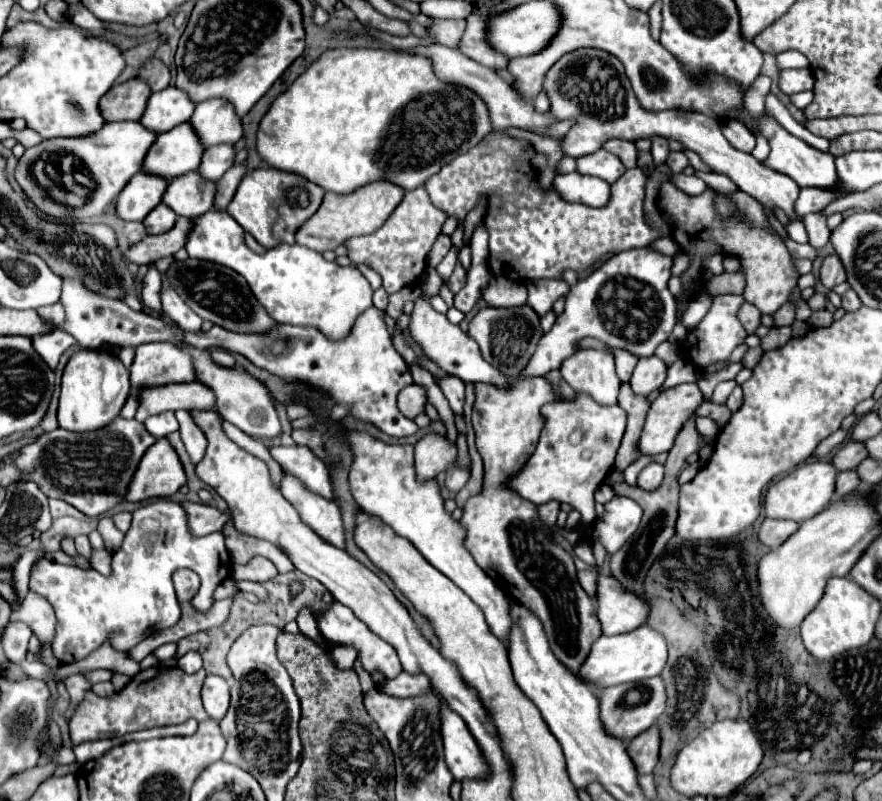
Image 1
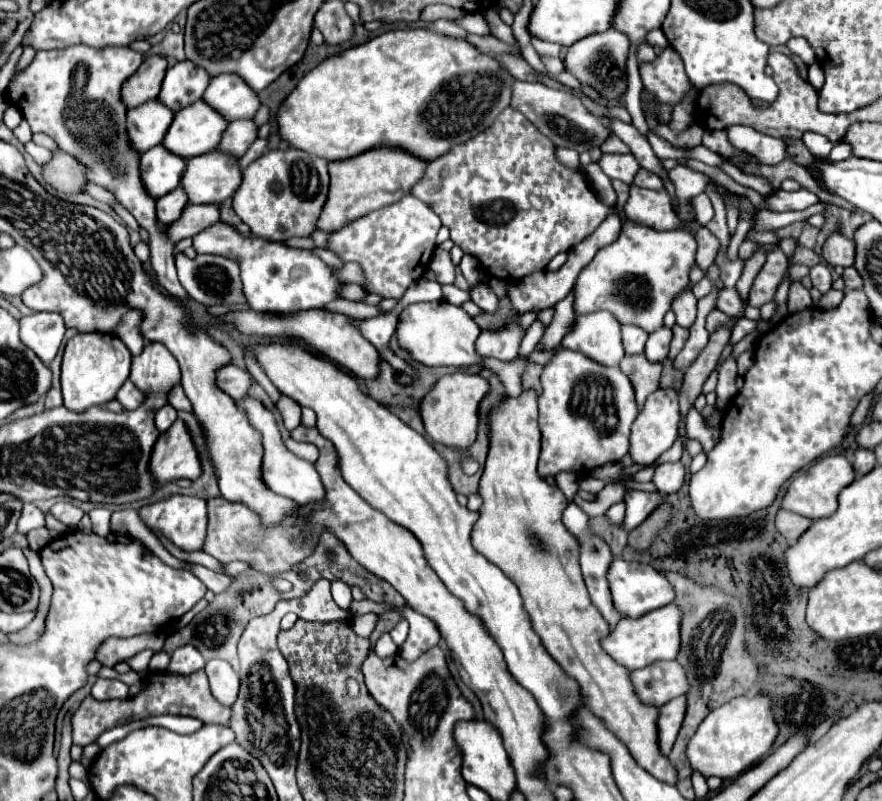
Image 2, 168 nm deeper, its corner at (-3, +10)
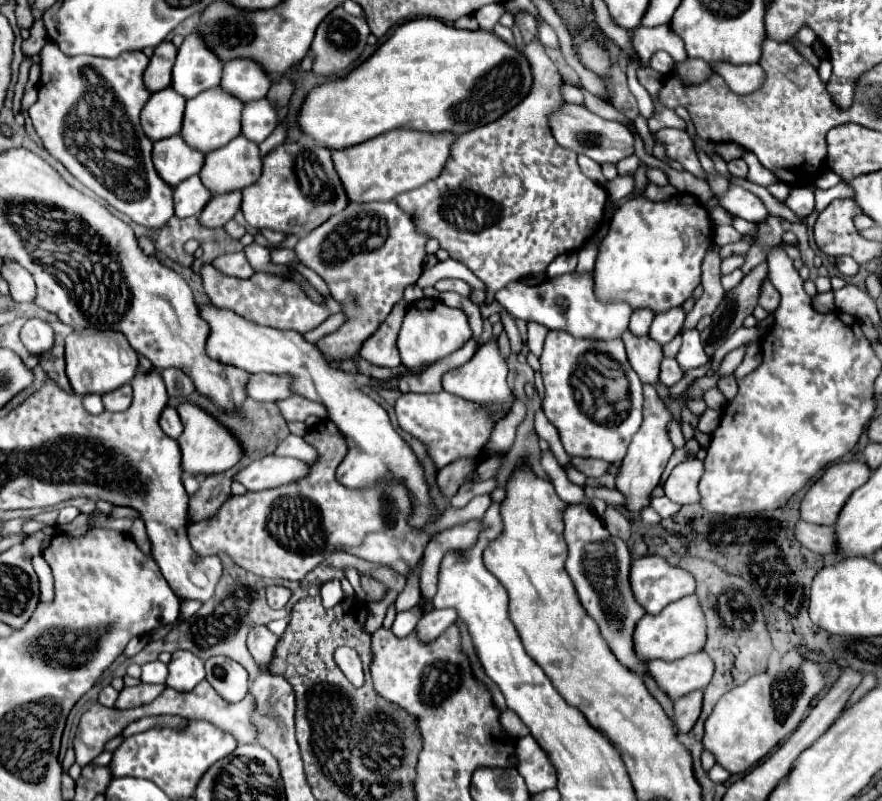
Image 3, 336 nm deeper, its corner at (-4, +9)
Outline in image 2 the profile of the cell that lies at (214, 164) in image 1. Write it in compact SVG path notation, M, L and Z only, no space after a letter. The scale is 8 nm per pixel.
M250 118L234 120L224 132L218 148L224 148L224 152L236 152L236 156L244 156L244 152L256 138L258 138L258 126L254 124L254 120Z

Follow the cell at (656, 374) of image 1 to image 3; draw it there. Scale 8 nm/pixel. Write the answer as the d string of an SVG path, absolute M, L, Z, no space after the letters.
M681 307L669 309L667 313L659 313L659 315L653 319L649 337L653 337L659 345L667 345L667 343L681 331L683 321L685 321L685 313L683 313Z

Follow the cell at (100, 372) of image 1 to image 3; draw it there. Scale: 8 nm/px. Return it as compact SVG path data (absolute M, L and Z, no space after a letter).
M73 331L65 339L65 361L67 377L77 395L103 395L125 383L129 383L137 371L137 353L129 341L117 331Z

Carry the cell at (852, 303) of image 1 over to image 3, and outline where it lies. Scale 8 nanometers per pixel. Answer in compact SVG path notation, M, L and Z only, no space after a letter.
M839 257L837 259L837 269L839 269L839 273L843 277L853 277L853 275L857 275L859 265L851 257Z

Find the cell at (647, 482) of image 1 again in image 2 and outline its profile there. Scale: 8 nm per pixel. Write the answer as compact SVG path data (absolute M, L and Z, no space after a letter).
M666 462L656 468L652 482L662 494L676 494L680 492L684 478L686 478L686 468L682 466L682 462Z

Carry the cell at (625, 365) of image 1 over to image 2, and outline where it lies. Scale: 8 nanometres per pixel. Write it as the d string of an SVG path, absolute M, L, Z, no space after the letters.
M624 324L622 326L622 342L624 342L624 350L626 352L644 352L644 344L646 344L648 334L634 324Z

